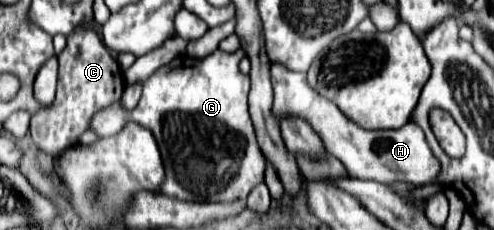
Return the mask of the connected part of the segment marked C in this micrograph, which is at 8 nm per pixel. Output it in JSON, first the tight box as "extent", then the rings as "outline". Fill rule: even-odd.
{"extent":[30,22,122,156],"outline":[[[84,22],[76,26],[72,34],[68,34],[68,44],[62,50],[62,54],[58,54],[58,62],[60,62],[60,68],[58,68],[56,100],[46,110],[44,108],[38,110],[30,122],[34,144],[50,156],[56,156],[68,146],[76,144],[76,138],[88,130],[88,122],[92,114],[112,104],[118,96],[118,90],[122,94],[120,66],[110,56],[108,48],[96,34],[92,22]],[[116,76],[120,76],[120,86],[116,86],[116,80],[118,80]]]}

